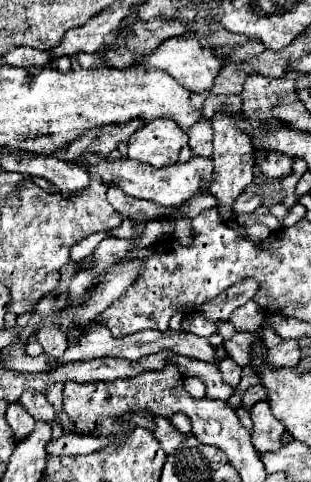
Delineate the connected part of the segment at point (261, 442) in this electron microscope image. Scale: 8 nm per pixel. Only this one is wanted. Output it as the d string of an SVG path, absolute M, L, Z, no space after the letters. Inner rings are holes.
M256 402L250 410L252 418L252 444L256 452L276 452L284 446L282 438L286 434L286 428L272 416L268 402Z

